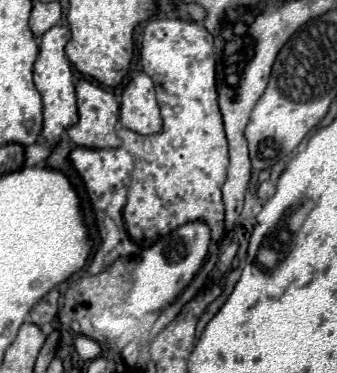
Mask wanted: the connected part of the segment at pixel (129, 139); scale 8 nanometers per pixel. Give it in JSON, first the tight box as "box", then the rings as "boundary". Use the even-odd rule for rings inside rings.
{"box":[118,18,228,249],"boundary":[[[151,18],[144,27],[140,59],[144,73],[148,73],[154,81],[164,127],[160,133],[154,135],[140,135],[128,131],[126,127],[118,129],[122,147],[134,157],[134,169],[130,171],[128,201],[124,207],[126,231],[138,247],[146,249],[156,239],[168,235],[184,223],[204,221],[212,231],[212,243],[218,243],[224,235],[222,185],[226,181],[228,169],[228,143],[222,127],[222,115],[216,103],[214,39],[200,23],[178,18]]]}

